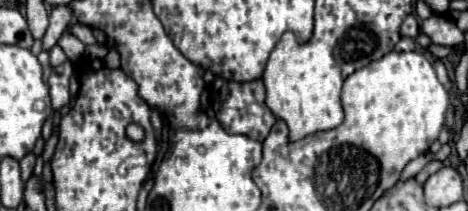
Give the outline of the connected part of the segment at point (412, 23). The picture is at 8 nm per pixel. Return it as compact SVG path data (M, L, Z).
M408 16L408 18L402 22L402 30L400 30L400 34L402 34L402 36L416 38L416 36L418 36L418 32L420 32L420 26L418 26L416 16Z

